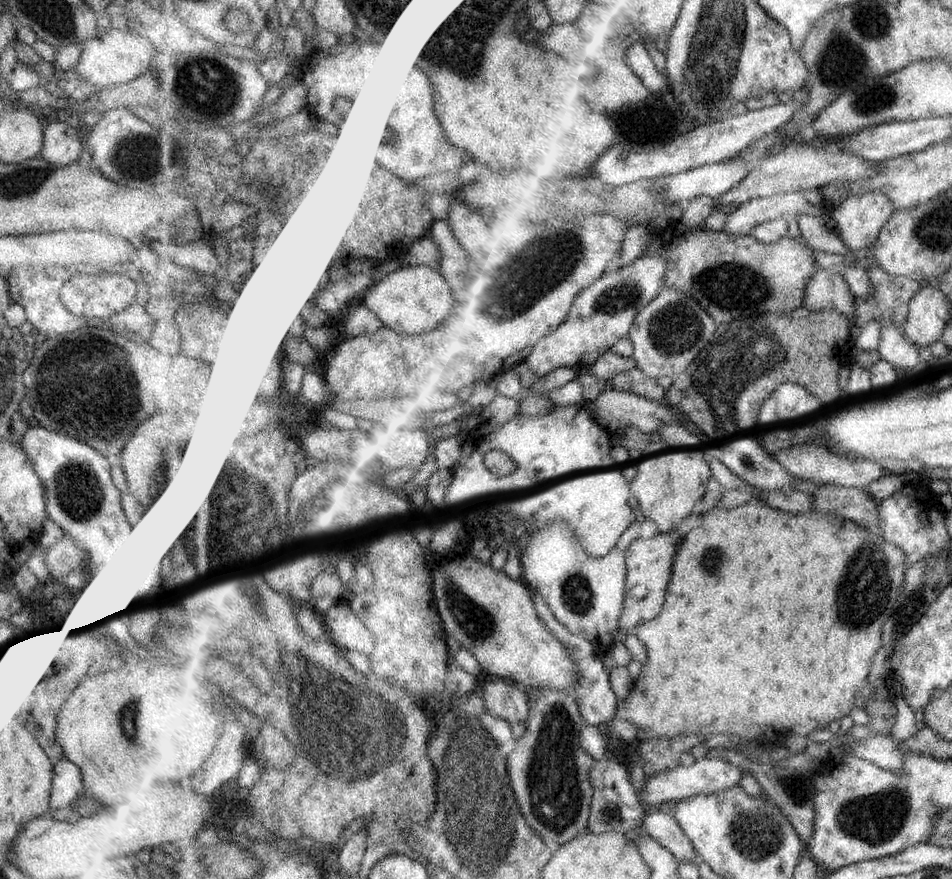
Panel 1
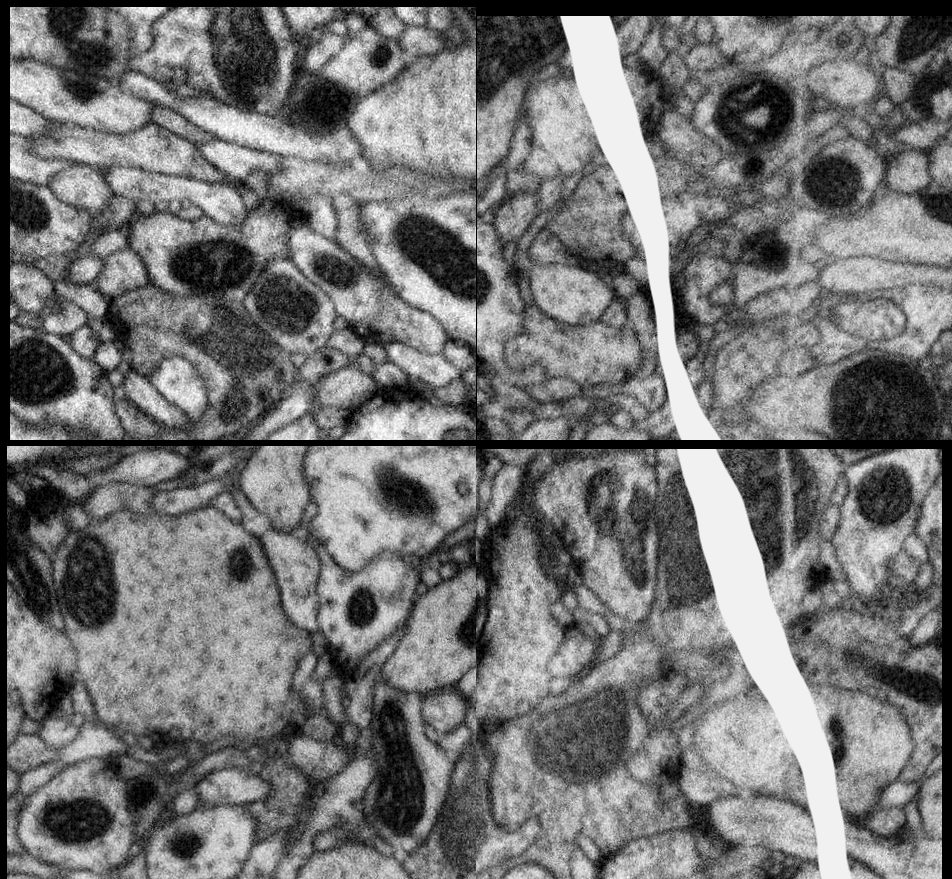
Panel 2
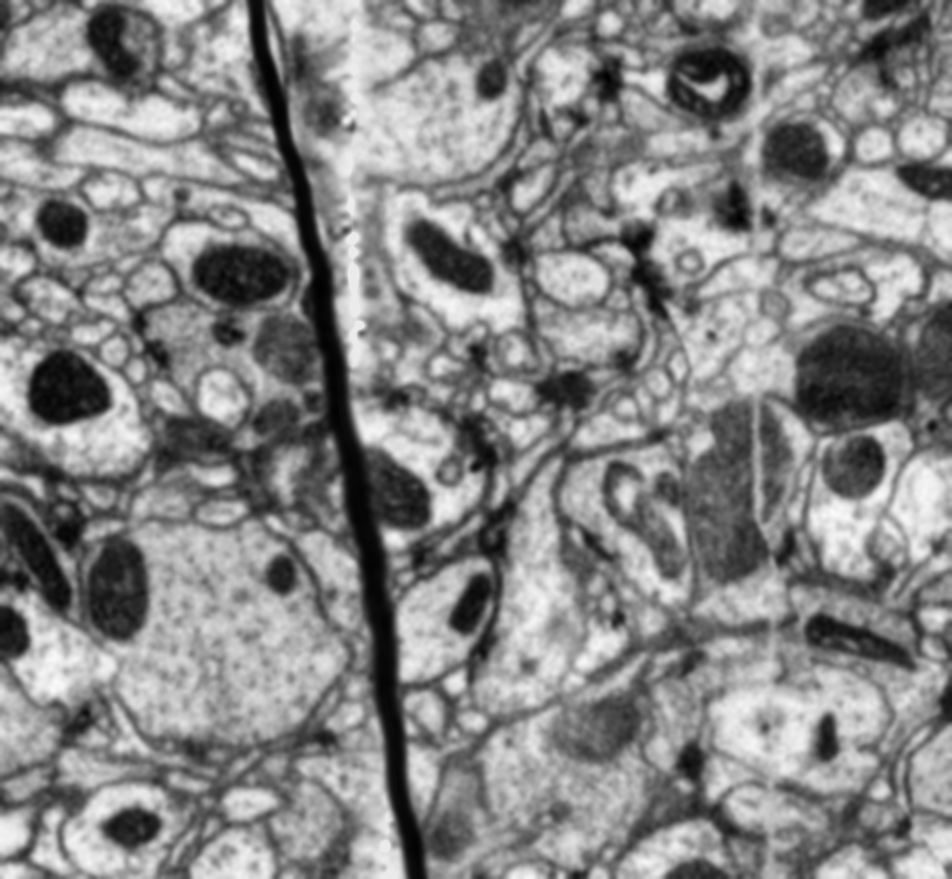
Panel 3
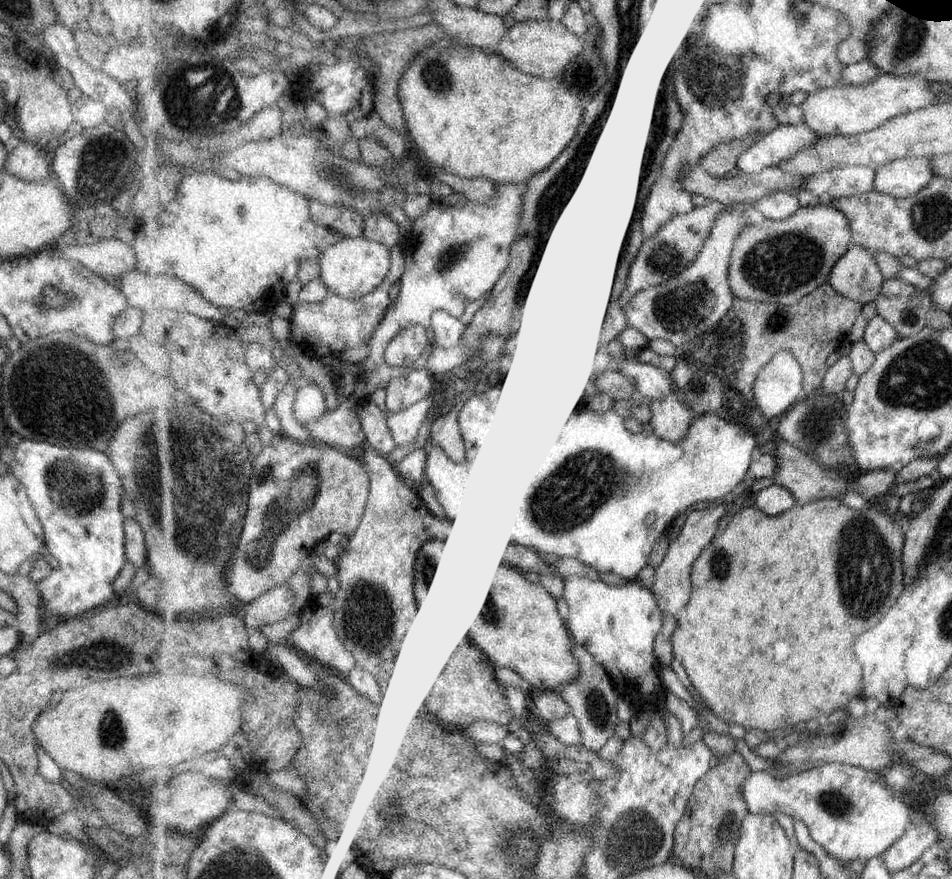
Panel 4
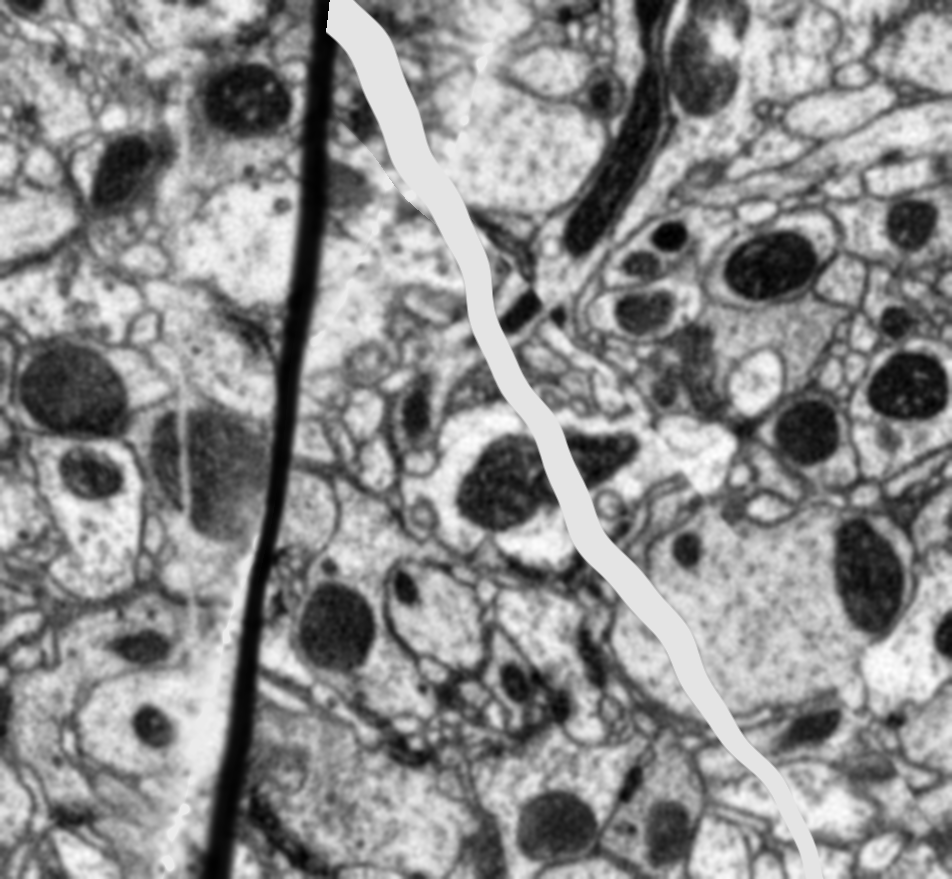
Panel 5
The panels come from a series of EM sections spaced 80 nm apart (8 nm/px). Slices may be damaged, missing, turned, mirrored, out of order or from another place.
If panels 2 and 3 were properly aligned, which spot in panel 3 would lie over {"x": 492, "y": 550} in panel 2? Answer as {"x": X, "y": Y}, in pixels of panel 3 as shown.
{"x": 501, "y": 542}

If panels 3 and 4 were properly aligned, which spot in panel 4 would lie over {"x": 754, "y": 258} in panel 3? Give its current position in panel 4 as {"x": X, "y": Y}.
{"x": 153, "y": 271}

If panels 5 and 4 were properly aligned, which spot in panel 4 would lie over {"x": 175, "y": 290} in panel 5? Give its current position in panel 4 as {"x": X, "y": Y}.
{"x": 149, "y": 289}

